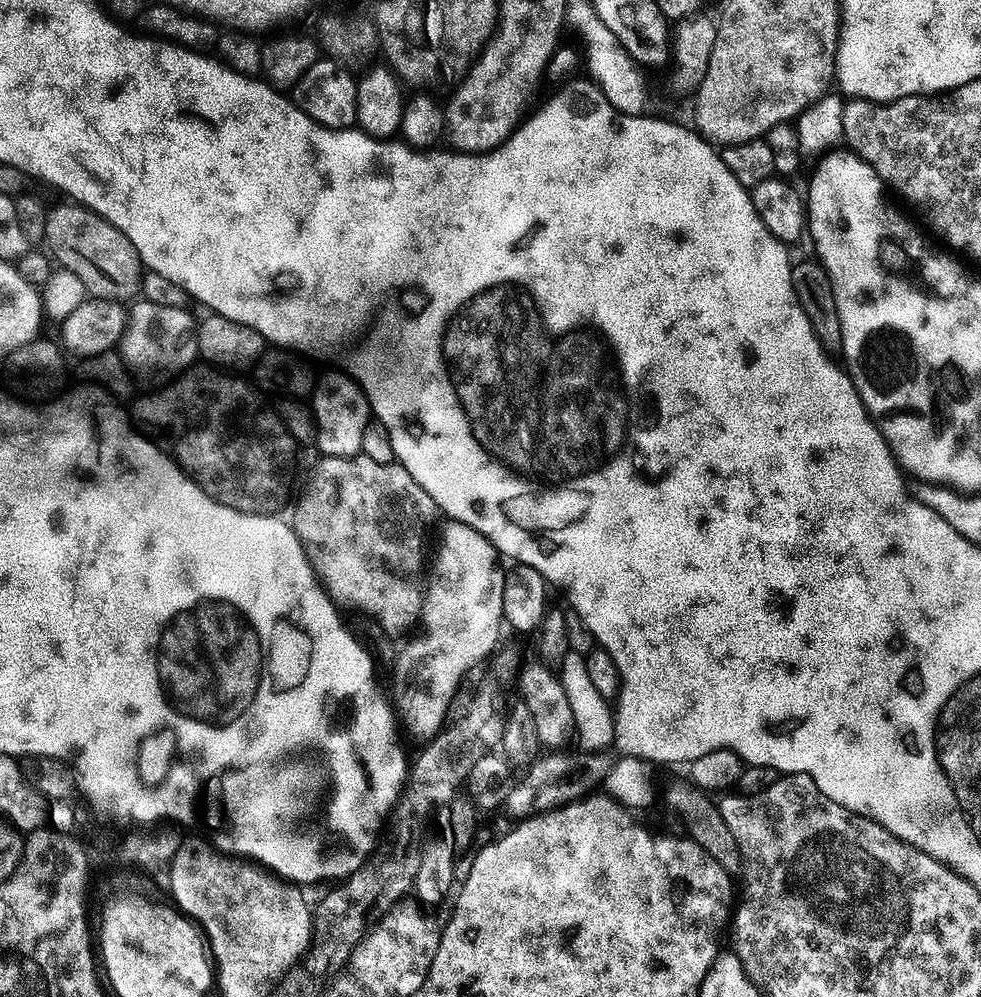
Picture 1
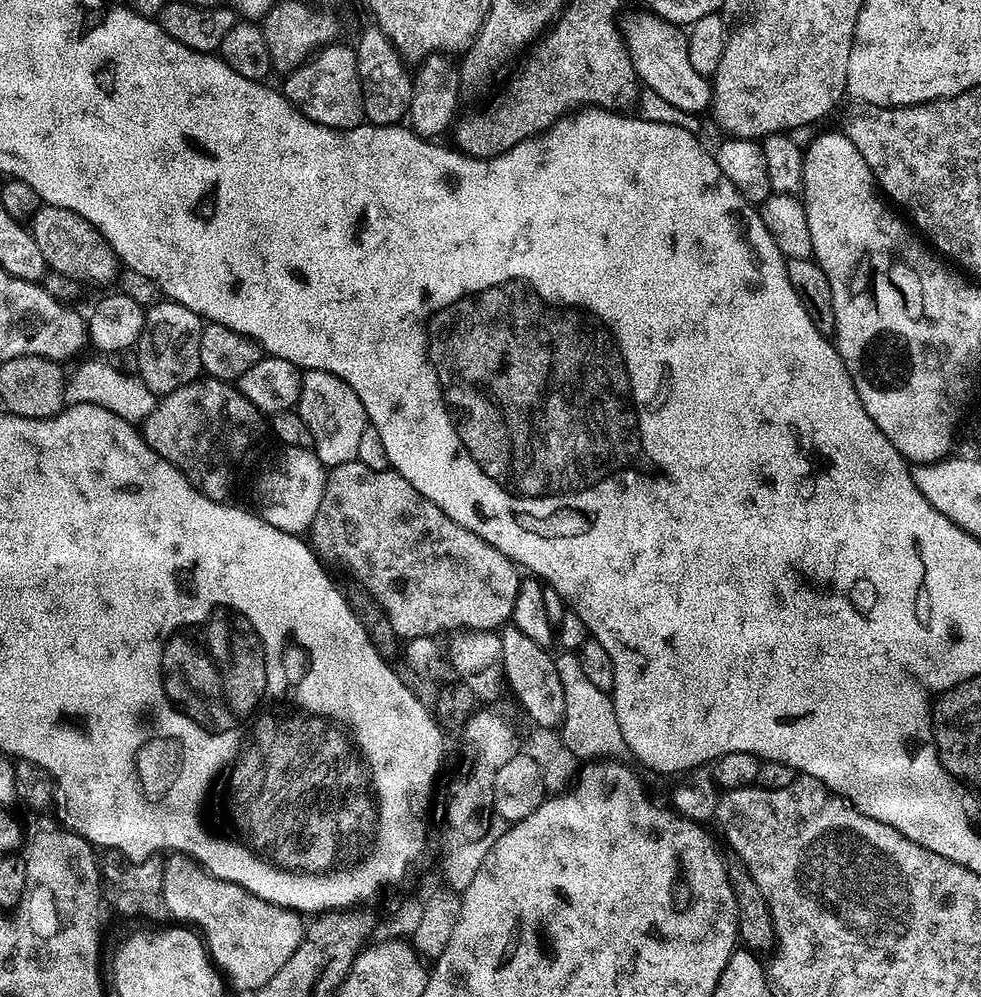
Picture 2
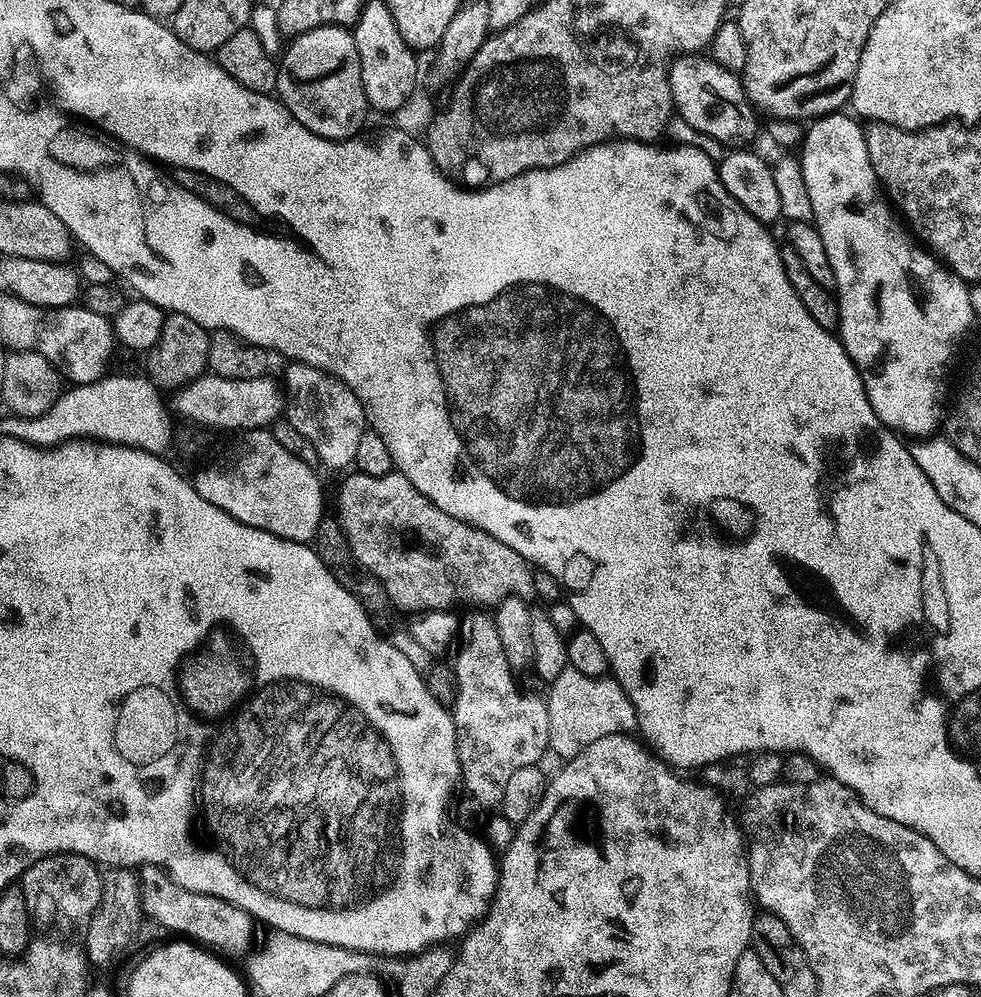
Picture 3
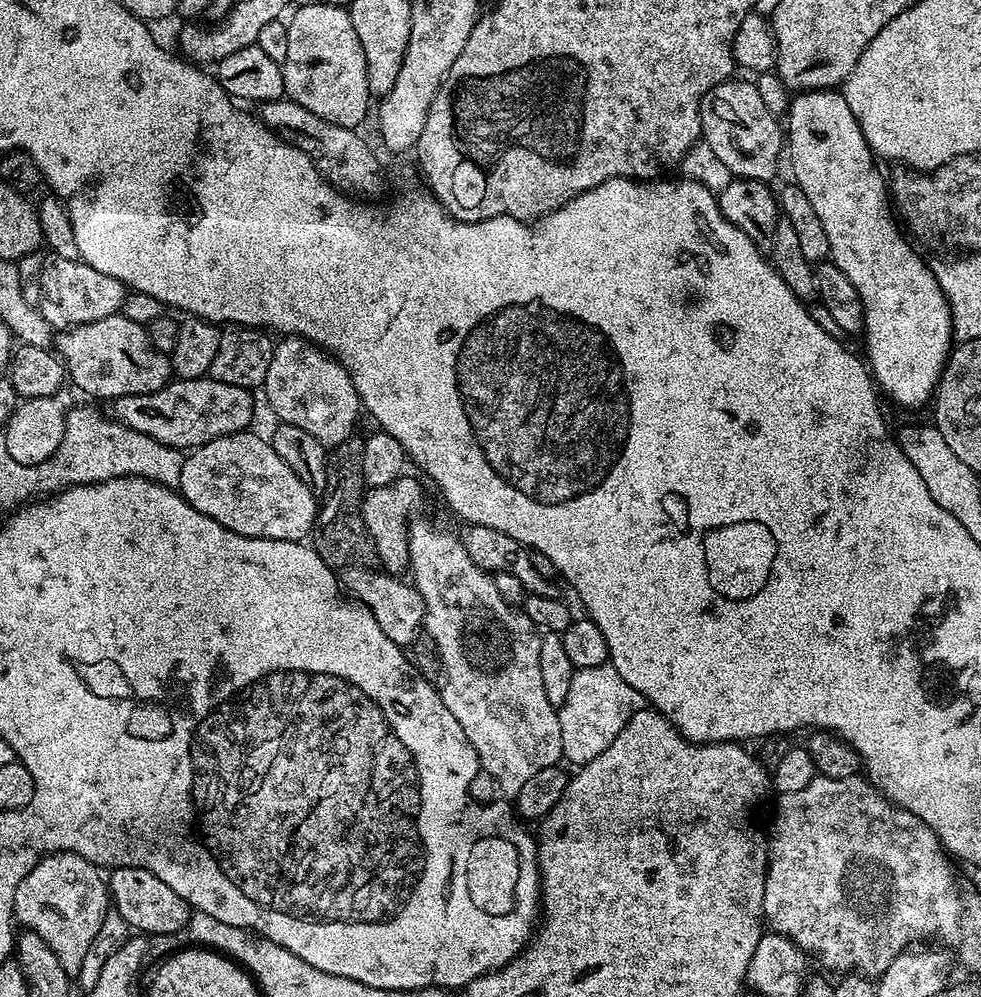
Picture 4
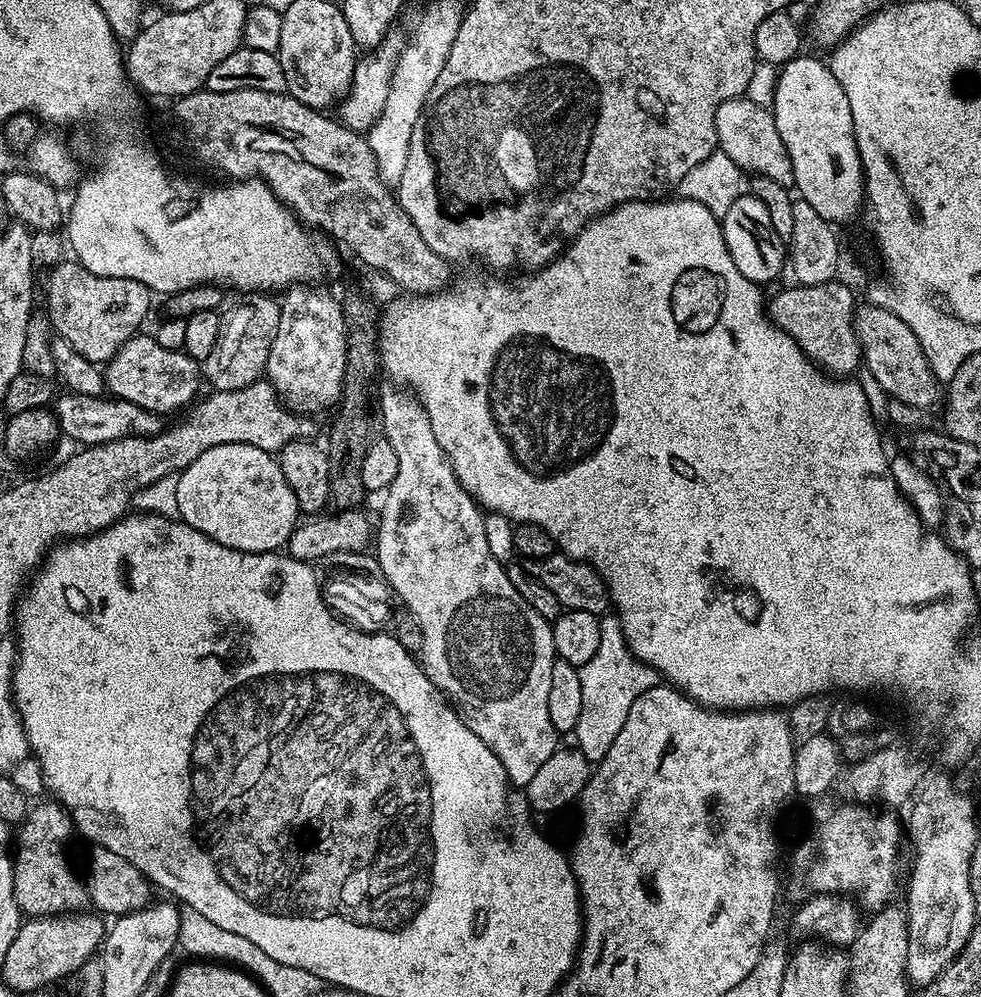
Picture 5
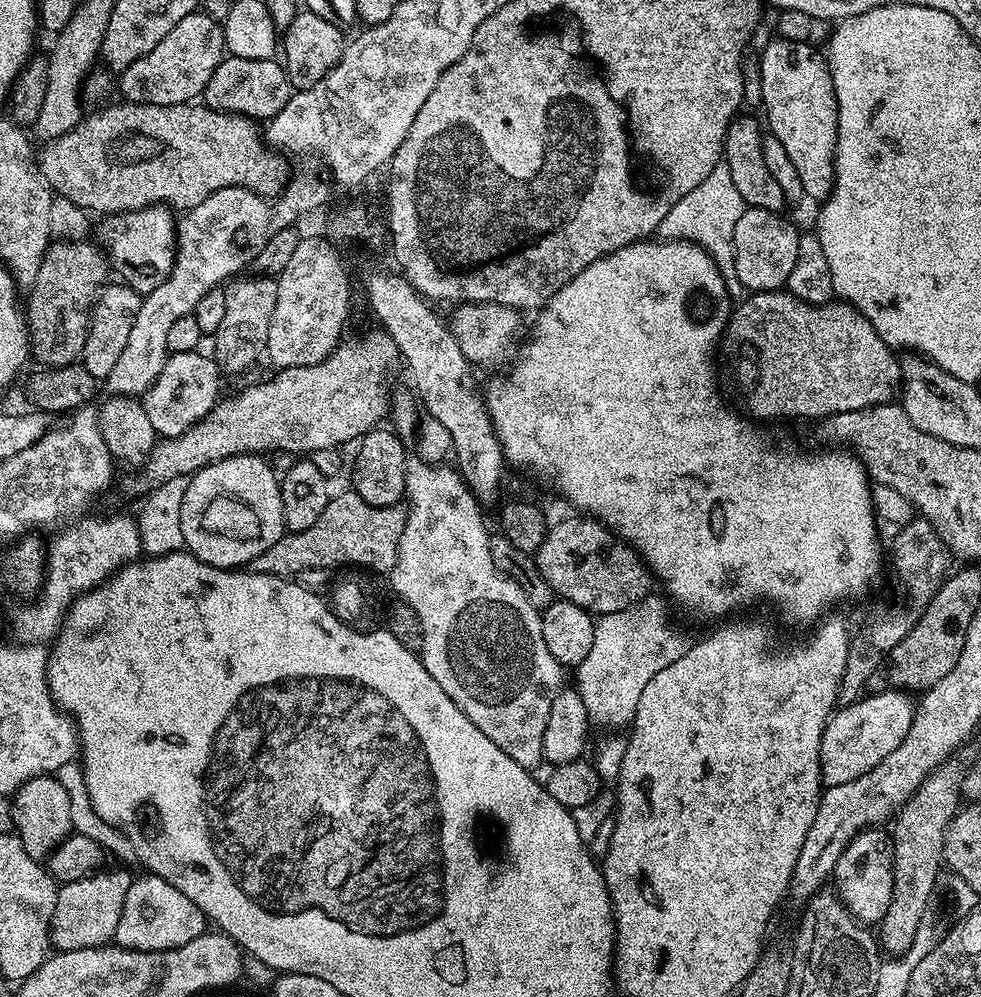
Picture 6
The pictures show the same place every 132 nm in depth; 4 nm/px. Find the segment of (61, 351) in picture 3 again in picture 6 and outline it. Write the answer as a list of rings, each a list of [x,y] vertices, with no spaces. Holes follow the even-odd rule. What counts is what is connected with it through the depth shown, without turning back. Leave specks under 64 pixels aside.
[[[200,350],[171,353],[158,376],[144,393],[142,403],[157,437],[182,435],[190,426],[204,418],[217,400],[221,399],[221,369],[211,355],[203,356],[202,353]]]

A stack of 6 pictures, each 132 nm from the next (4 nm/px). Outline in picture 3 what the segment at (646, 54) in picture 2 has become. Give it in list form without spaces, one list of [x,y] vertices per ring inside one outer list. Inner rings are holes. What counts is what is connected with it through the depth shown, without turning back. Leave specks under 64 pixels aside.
[[[686,54],[674,65],[670,76],[672,107],[675,115],[690,122],[694,130],[714,138],[728,150],[740,150],[756,136],[757,109],[744,89],[743,79],[729,68],[722,68],[704,54]]]

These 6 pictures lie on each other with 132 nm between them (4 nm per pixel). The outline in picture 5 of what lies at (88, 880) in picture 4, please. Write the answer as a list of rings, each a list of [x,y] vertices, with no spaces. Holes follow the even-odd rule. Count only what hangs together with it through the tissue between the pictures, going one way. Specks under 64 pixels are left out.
[[[58,802],[40,804],[31,809],[27,819],[19,825],[20,849],[14,852],[16,869],[16,901],[25,917],[63,916],[76,914],[89,903],[88,885],[72,869],[68,857],[68,843],[74,836],[74,821]],[[62,830],[62,832],[38,832]],[[66,830],[66,832],[64,832]]]

